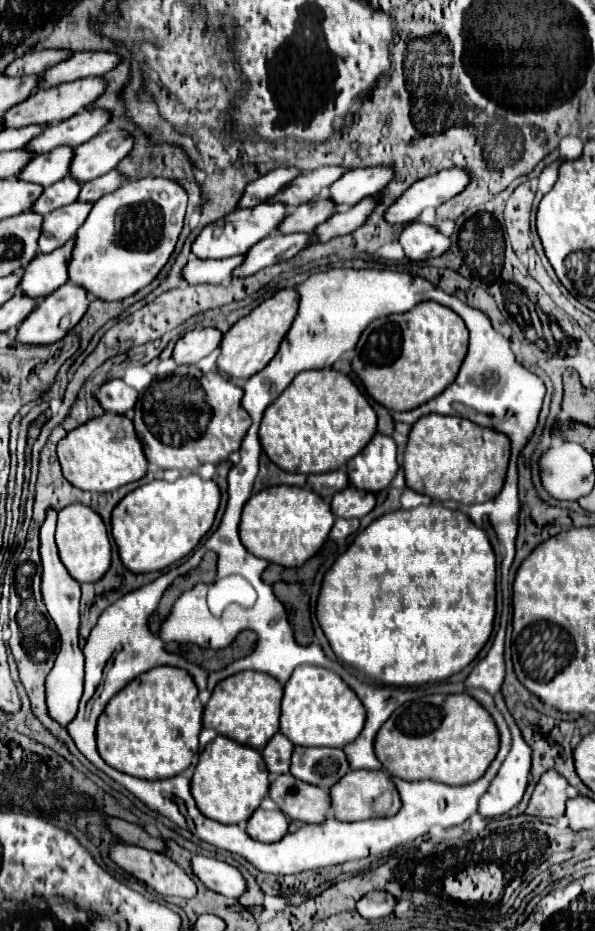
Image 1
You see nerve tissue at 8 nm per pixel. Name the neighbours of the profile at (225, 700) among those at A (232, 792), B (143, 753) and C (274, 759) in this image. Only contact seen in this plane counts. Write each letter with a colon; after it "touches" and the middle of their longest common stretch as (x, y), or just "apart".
A: touches (239, 742)
B: touches (202, 715)
C: touches (269, 740)

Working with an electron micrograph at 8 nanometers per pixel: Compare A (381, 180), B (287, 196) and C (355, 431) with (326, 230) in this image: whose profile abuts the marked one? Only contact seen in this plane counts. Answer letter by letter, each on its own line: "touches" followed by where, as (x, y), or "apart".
A: touches (356, 203)
B: apart
C: apart

